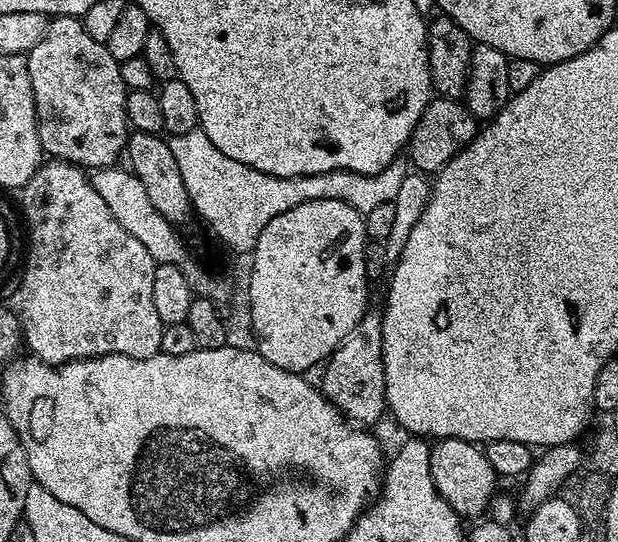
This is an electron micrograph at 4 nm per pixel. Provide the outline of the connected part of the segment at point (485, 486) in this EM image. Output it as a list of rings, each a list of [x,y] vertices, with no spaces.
[[[439,438],[430,447],[430,467],[440,496],[444,496],[459,518],[478,520],[485,515],[482,514],[485,510],[487,513],[491,509],[496,498],[494,489],[500,483],[500,478],[495,474],[492,464],[488,464],[488,456],[481,445],[459,438]]]

